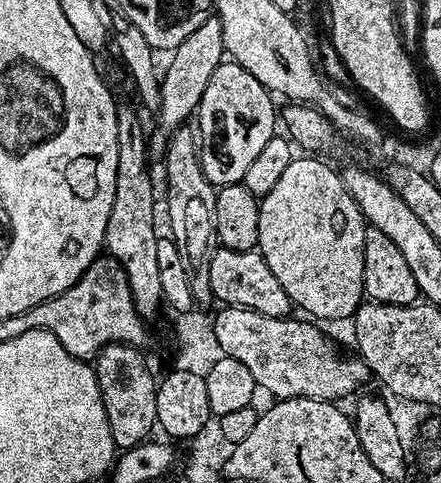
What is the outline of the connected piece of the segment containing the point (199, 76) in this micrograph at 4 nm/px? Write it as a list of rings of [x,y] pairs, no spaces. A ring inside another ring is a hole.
[[[210,16],[183,40],[168,55],[169,63],[165,72],[160,75],[161,103],[155,111],[157,117],[157,131],[148,135],[149,152],[154,159],[165,157],[165,148],[169,145],[169,135],[178,128],[186,125],[194,117],[197,105],[203,100],[203,92],[207,92],[207,80],[215,76],[215,68],[219,68],[226,57],[223,44],[223,24],[215,16]]]

